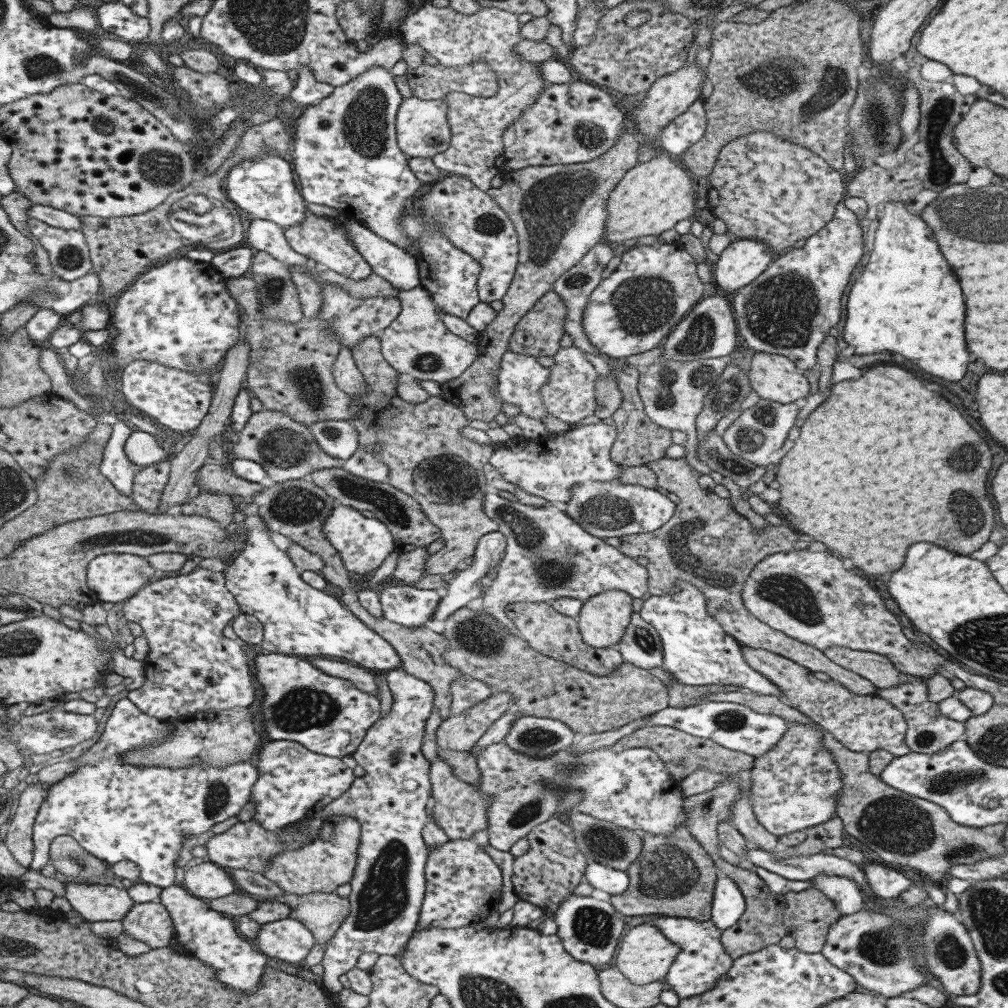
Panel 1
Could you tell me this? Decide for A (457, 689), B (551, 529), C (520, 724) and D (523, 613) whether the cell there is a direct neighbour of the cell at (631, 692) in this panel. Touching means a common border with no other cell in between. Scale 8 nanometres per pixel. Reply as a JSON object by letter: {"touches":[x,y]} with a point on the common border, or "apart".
{"A":{"touches":[478,680]},"B":{"touches":[498,623]},"C":{"touches":[553,719]},"D":{"touches":[566,663]}}

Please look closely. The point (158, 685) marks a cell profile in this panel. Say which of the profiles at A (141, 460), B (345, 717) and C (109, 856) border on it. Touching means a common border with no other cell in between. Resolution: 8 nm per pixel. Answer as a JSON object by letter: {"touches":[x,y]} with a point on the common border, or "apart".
{"A":"apart","B":{"touches":[258,694]},"C":{"touches":[143,711]}}

